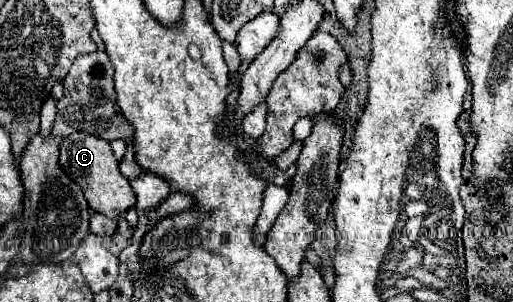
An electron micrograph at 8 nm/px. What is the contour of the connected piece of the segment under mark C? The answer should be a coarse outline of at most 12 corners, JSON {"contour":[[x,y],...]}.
{"contour":[[71,133],[61,169],[91,211],[117,219],[137,199],[105,139]]}

